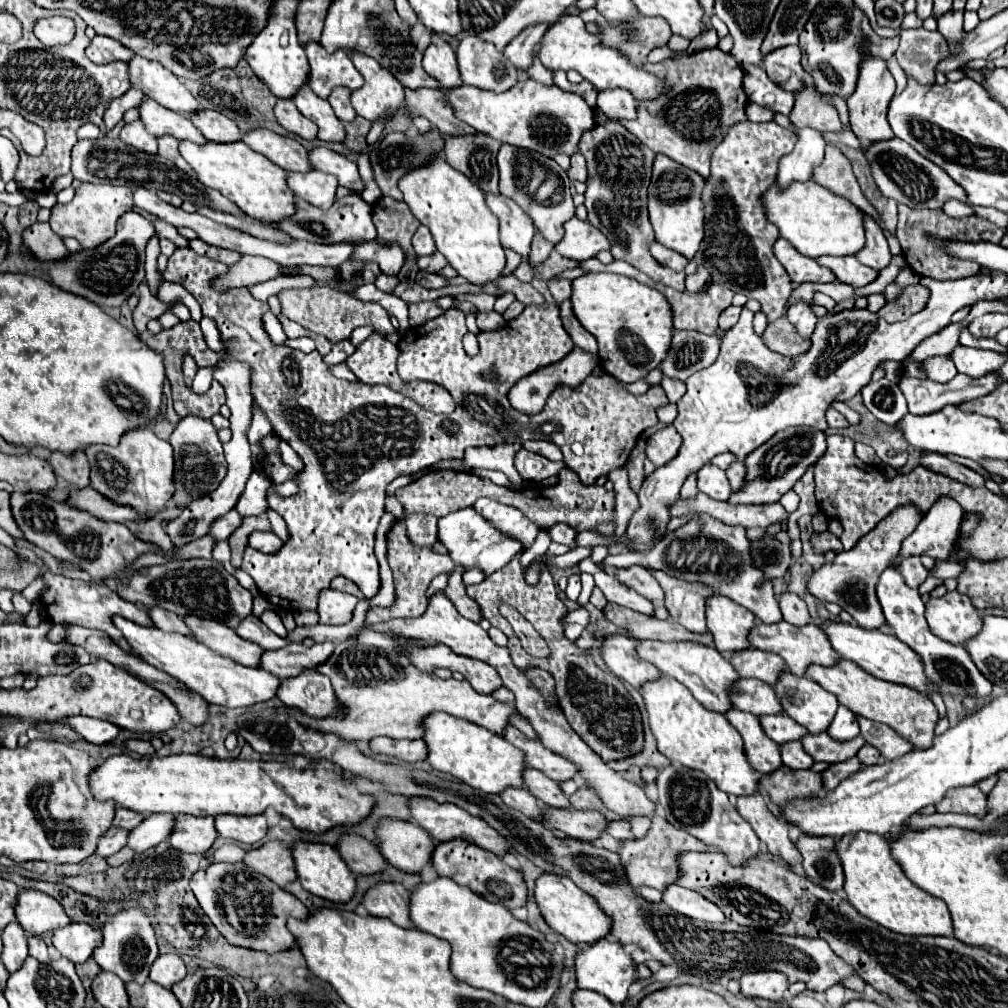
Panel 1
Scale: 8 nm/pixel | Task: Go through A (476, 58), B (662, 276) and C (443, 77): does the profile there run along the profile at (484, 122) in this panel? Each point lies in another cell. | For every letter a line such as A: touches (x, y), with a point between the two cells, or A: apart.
A: touches (491, 90)
B: touches (582, 135)
C: touches (451, 89)

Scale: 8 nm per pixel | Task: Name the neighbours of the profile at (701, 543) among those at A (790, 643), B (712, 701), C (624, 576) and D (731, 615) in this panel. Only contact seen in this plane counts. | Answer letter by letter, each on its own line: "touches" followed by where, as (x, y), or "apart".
A: touches (769, 623)
B: apart
C: touches (627, 566)
D: touches (739, 604)

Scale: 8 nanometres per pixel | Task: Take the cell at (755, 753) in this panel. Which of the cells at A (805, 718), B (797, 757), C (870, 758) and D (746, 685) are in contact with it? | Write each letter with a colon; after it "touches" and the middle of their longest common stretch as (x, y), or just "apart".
A: apart
B: touches (780, 755)
C: apart
D: touches (747, 711)

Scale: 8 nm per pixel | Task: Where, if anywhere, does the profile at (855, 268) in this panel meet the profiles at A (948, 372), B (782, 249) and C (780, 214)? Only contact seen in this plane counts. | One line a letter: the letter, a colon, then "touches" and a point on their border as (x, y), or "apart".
A: apart
B: touches (827, 267)
C: touches (835, 256)

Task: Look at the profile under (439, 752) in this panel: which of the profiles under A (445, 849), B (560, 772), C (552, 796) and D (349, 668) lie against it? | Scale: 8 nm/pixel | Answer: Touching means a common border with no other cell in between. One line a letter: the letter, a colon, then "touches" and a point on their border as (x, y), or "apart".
A: apart
B: touches (518, 748)
C: touches (523, 778)
D: touches (458, 717)

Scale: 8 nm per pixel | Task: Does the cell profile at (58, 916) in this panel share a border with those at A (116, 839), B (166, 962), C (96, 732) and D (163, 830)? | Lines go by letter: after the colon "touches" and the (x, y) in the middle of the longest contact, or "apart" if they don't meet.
A: apart
B: apart
C: apart
D: apart

